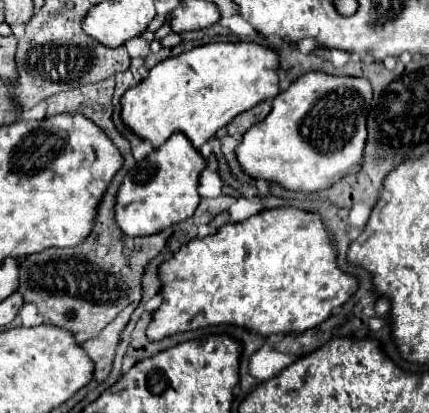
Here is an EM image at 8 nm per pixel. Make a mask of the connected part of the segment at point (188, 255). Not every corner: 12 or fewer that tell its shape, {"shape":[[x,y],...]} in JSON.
{"shape":[[267,209],[157,265],[161,341],[299,335],[357,291],[321,217]]}

